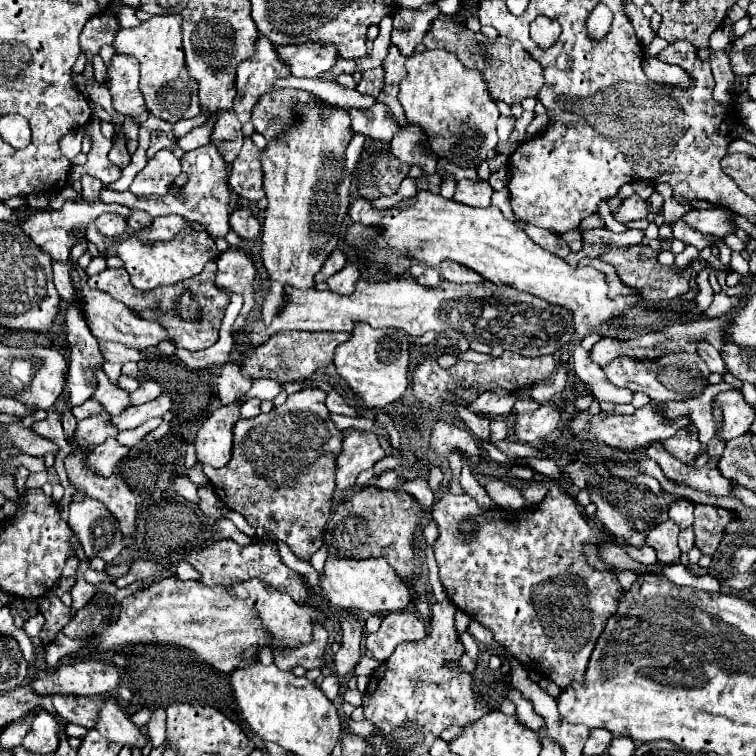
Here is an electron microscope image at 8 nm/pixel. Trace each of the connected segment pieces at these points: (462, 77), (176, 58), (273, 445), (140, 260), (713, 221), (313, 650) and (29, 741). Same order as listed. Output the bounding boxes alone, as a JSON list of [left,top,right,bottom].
[[398,49,500,167],[114,15,200,125],[204,389,344,561],[118,229,218,291],[684,209,736,237],[274,627,328,669],[22,711,60,755]]

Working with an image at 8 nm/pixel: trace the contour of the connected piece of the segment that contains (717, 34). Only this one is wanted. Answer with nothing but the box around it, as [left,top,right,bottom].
[710,23,732,51]

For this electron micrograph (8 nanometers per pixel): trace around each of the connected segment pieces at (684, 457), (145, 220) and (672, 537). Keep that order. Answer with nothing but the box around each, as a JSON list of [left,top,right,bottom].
[[662,425,700,463],[128,211,152,231],[646,519,680,565]]

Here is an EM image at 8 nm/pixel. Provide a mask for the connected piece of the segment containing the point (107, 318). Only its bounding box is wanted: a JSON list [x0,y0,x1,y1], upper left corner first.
[76,265,172,349]

